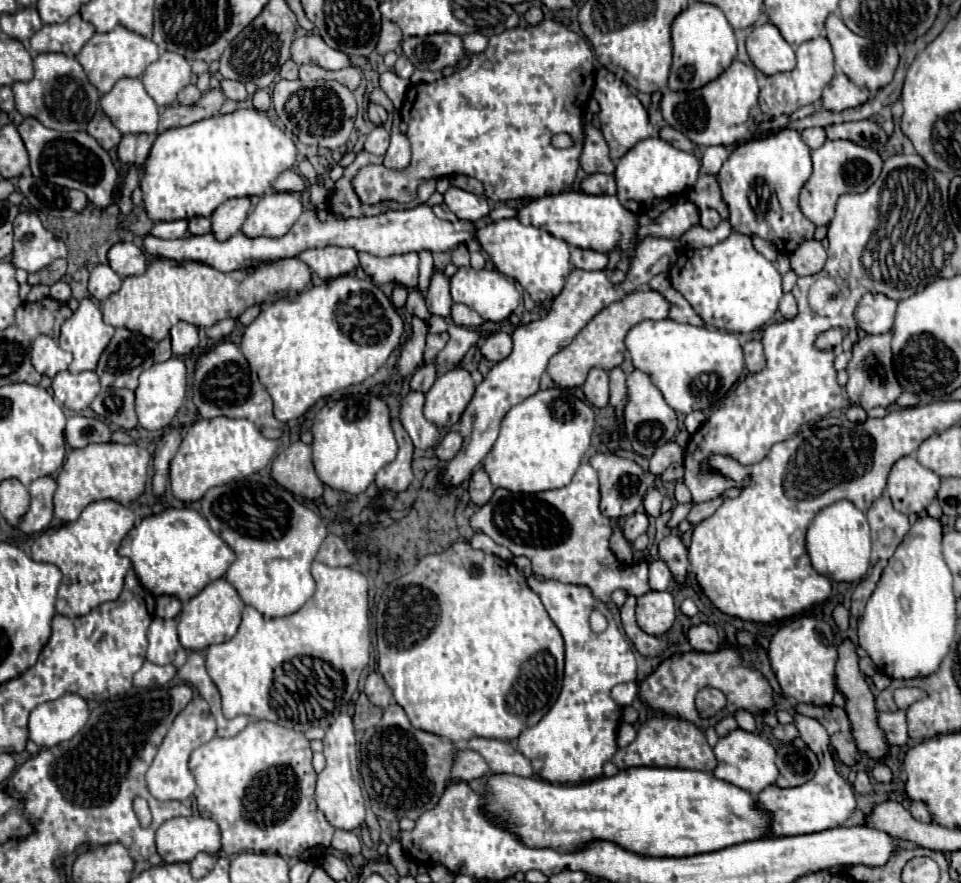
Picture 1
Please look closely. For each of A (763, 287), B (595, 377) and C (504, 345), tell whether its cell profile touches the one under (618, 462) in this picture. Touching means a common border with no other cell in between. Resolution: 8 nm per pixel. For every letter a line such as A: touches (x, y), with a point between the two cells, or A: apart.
A: apart
B: apart
C: apart

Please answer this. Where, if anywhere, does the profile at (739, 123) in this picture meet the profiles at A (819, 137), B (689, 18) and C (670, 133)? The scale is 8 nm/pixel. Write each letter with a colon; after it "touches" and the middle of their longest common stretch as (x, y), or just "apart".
A: apart
B: touches (705, 84)
C: touches (681, 132)

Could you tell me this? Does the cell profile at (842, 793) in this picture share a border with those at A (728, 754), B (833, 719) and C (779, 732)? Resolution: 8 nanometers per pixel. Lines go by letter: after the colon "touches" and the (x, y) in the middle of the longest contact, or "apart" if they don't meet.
A: touches (765, 787)
B: touches (821, 725)
C: touches (796, 729)

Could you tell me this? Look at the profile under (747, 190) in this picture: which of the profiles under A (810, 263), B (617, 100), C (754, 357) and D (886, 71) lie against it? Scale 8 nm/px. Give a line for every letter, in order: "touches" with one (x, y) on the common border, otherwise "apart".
A: touches (799, 245)
B: apart
C: apart
D: apart

